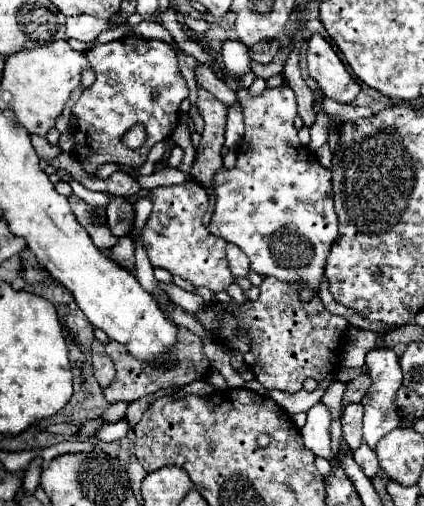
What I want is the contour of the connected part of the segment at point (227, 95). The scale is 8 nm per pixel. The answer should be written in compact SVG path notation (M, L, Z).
M199 64L199 66L195 68L195 82L197 82L199 86L207 88L213 96L217 96L223 104L227 104L227 107L232 106L233 102L237 100L235 90L231 90L225 82L221 82L207 64Z

